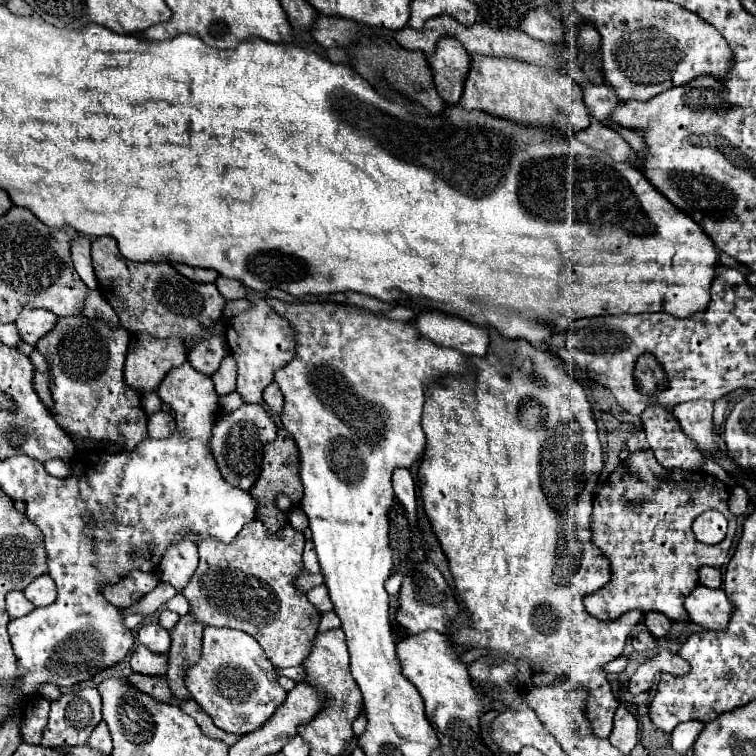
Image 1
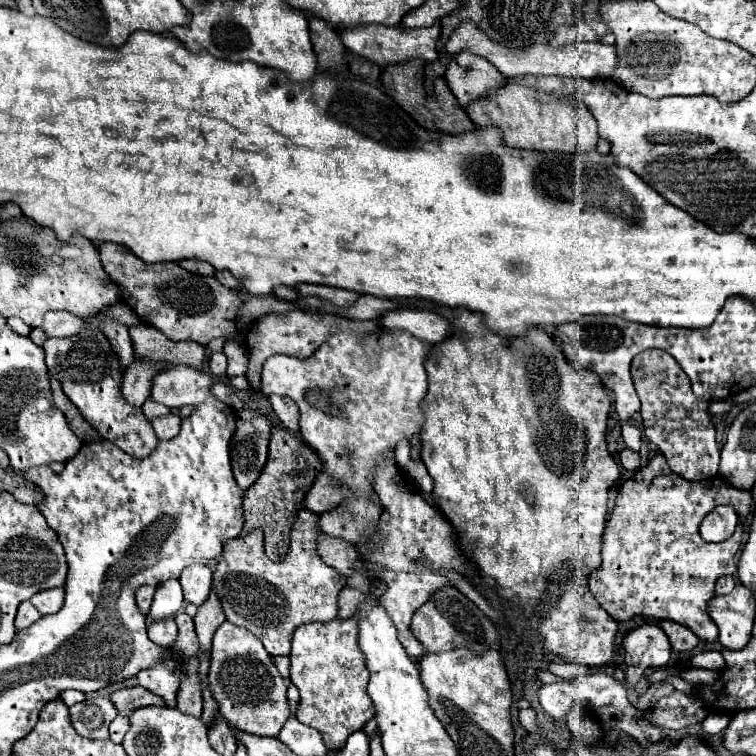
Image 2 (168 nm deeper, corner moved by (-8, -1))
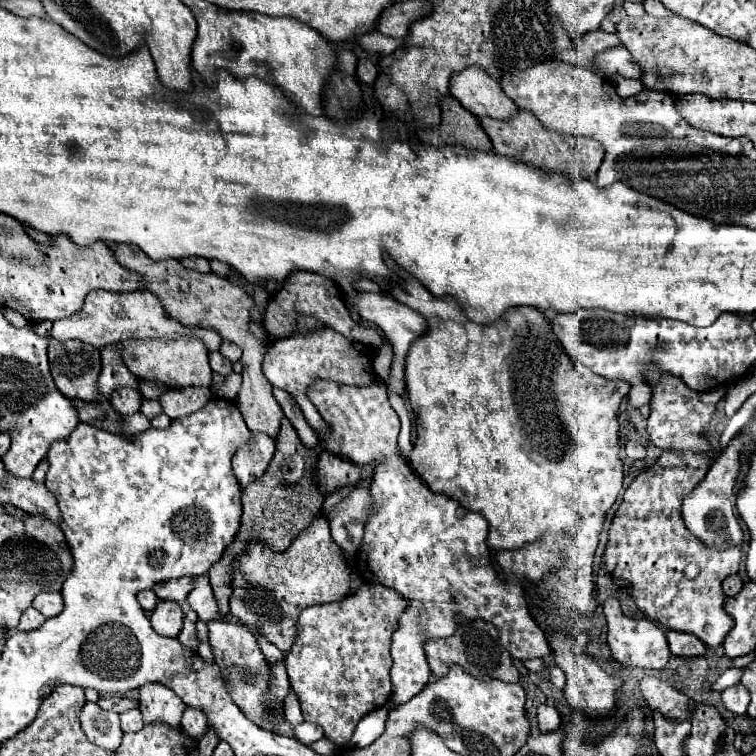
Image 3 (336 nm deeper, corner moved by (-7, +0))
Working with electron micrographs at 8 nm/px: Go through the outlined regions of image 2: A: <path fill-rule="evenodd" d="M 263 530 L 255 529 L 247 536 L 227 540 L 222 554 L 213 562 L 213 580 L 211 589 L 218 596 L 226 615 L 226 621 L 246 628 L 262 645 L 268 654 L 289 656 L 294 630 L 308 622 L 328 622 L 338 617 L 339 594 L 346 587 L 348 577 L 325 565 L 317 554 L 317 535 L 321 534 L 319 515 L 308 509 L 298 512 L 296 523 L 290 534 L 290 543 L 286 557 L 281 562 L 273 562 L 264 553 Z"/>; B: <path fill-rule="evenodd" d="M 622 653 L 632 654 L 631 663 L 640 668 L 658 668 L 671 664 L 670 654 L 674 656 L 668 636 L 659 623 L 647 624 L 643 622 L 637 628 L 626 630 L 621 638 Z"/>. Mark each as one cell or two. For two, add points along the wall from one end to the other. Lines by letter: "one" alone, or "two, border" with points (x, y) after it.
A: one
B: one

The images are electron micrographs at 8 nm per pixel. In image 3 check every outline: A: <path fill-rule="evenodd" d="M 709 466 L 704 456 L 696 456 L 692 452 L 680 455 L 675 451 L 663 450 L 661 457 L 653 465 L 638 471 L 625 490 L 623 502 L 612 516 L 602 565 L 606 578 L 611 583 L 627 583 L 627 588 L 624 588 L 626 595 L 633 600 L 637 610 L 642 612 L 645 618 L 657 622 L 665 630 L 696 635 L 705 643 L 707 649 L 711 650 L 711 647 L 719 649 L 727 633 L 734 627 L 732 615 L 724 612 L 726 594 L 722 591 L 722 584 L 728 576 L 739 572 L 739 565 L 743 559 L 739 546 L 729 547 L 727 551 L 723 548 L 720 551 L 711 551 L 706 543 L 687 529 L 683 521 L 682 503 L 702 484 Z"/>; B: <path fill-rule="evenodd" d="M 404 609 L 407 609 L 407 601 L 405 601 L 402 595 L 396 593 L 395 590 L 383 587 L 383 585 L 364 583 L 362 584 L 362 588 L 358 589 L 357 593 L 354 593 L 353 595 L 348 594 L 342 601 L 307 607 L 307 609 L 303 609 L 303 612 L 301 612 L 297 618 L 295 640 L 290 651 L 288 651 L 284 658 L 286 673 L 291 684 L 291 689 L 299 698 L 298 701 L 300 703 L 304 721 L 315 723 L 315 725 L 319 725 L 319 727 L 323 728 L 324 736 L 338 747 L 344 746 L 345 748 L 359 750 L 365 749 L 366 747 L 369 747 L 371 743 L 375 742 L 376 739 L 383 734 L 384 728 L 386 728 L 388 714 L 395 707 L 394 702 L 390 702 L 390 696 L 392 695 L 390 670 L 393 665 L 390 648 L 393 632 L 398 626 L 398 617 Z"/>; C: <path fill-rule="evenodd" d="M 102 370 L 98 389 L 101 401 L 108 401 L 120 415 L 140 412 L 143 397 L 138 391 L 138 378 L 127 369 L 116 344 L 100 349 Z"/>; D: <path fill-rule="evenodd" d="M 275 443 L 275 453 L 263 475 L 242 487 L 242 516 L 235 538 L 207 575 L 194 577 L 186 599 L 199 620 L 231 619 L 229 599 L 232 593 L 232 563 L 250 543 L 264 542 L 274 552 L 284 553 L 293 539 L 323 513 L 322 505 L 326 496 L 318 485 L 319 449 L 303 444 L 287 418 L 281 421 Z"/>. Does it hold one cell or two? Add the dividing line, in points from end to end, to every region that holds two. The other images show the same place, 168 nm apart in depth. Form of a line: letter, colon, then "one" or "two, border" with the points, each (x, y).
A: one
B: two, border (389, 702), (387, 701), (363, 716), (354, 726), (348, 741), (343, 745)
C: two, border (137, 389), (133, 386), (119, 386), (110, 393), (108, 400)
D: two, border (207, 575), (217, 611), (223, 618)

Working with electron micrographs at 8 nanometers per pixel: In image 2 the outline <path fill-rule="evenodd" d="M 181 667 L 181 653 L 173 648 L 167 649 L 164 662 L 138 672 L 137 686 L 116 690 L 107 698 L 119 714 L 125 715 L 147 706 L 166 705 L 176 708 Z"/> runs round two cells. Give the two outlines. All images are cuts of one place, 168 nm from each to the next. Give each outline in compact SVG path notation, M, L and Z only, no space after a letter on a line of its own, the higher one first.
M173 648L167 649L164 662L138 672L138 685L163 698L166 706L176 708L181 667L181 653Z
M139 685L116 690L107 698L110 699L119 714L125 715L129 715L134 710L139 710L140 707L165 705L163 698L148 692Z

